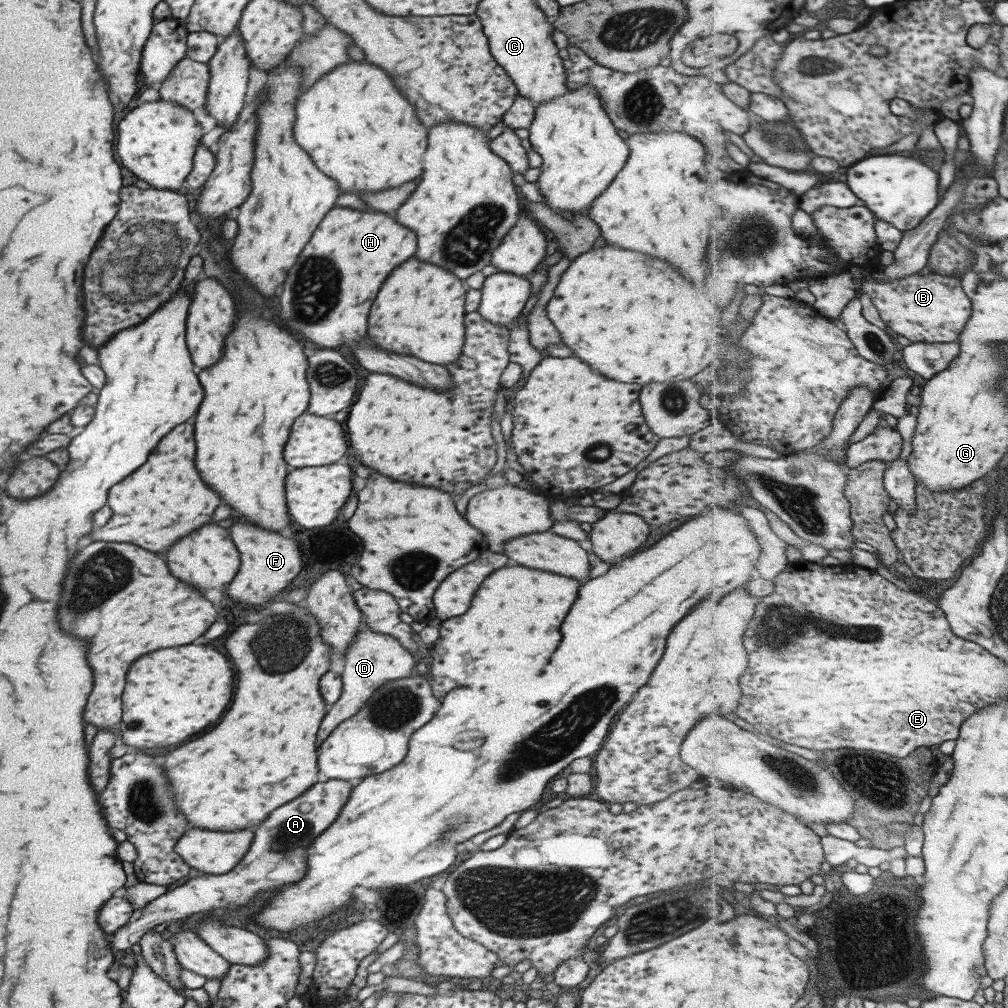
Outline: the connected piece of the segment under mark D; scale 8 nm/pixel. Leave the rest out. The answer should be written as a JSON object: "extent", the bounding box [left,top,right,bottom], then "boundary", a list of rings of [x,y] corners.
{"extent":[317,624,415,744],"boundary":[[[362,624],[355,634],[353,644],[343,654],[344,666],[340,674],[342,692],[339,699],[331,706],[327,707],[325,716],[321,720],[321,728],[317,732],[317,744],[325,740],[341,722],[351,719],[369,698],[372,698],[374,690],[391,683],[397,678],[407,678],[414,674],[415,660],[408,650],[405,650],[395,638],[387,634],[377,634],[371,632],[366,625]]]}

